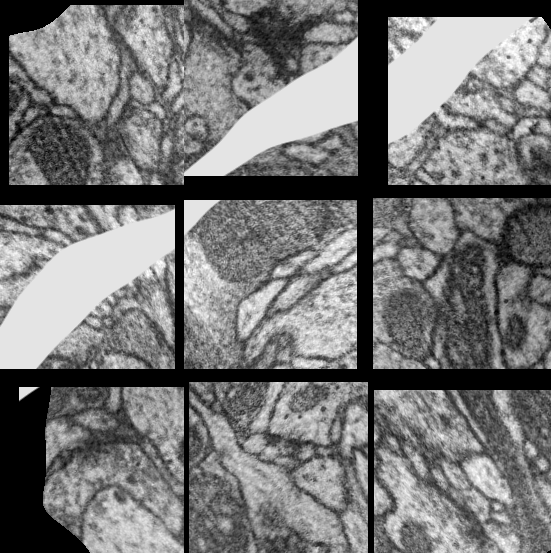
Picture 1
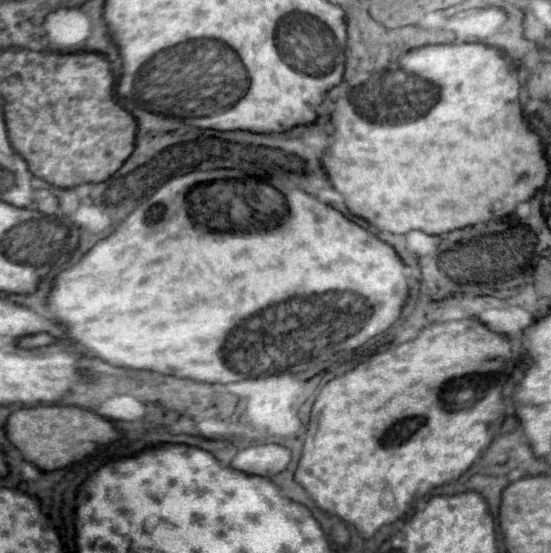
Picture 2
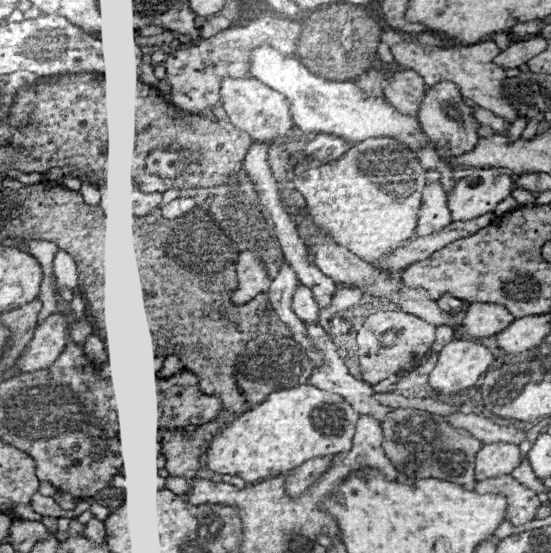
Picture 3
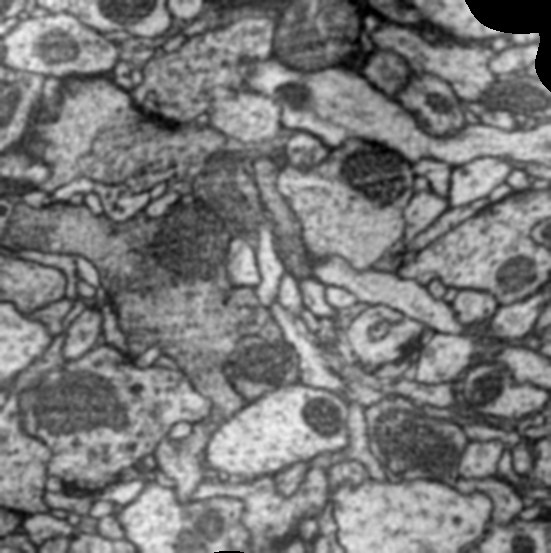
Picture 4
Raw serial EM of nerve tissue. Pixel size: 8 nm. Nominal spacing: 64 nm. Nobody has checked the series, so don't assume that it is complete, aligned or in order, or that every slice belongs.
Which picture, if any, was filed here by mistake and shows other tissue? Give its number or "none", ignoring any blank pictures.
2

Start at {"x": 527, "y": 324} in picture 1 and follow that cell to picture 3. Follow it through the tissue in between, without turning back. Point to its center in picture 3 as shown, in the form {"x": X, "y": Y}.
{"x": 448, "y": 121}

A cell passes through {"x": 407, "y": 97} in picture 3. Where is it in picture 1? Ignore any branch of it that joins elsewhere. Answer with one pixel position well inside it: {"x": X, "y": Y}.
{"x": 541, "y": 290}

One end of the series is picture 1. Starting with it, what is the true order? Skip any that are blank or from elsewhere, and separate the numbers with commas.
1, 4, 3

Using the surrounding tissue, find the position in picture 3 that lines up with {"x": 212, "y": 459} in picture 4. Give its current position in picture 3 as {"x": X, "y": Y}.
{"x": 217, "y": 460}

